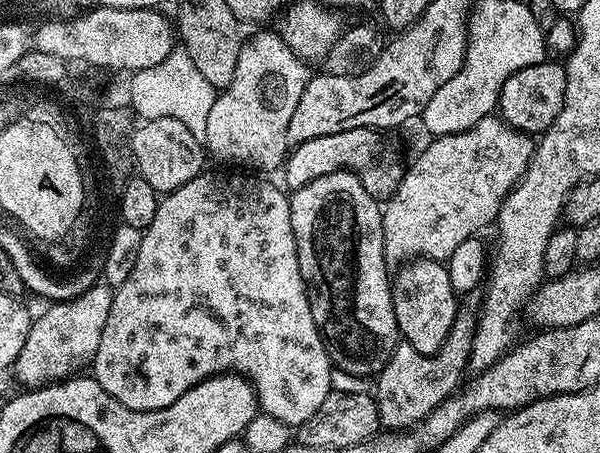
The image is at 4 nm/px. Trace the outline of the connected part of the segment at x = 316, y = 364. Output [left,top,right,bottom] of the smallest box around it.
[93,174,332,428]

